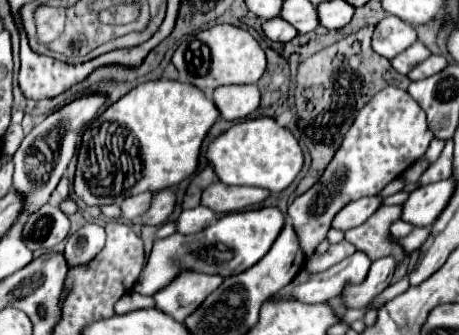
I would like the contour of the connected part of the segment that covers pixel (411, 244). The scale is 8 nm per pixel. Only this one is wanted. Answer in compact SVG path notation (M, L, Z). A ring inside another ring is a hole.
M415 227L407 237L401 239L401 243L405 245L405 251L411 253L413 249L417 249L427 241L427 235L429 235L429 227Z

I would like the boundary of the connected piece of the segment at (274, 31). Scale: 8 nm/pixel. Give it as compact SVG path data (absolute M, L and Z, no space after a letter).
M275 17L275 19L267 21L267 23L263 25L263 31L265 31L265 35L267 35L271 41L279 41L279 43L287 43L287 41L291 41L291 39L297 35L295 27L291 27L291 25L289 25L285 19L281 19L281 17Z

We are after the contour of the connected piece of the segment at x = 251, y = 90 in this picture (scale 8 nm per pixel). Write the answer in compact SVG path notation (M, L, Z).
M229 85L213 91L213 101L227 121L239 121L251 115L259 107L257 85Z

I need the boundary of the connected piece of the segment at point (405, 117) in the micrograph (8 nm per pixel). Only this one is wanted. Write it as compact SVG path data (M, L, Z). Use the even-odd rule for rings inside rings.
M387 87L373 95L371 101L357 113L351 129L343 137L339 151L321 179L289 205L289 221L295 227L305 257L309 259L317 245L325 239L339 209L343 209L349 201L377 195L387 183L397 179L419 159L419 155L427 151L431 139L433 133L427 127L425 111L415 99L411 99L411 95L407 95L407 91Z

